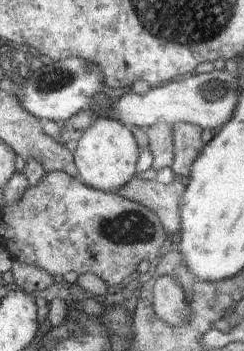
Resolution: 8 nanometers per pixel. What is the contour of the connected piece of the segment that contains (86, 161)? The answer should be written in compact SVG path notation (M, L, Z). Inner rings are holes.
M103 118L88 130L77 134L77 148L73 152L78 178L87 186L105 194L117 194L135 177L140 149L134 134L121 122Z

